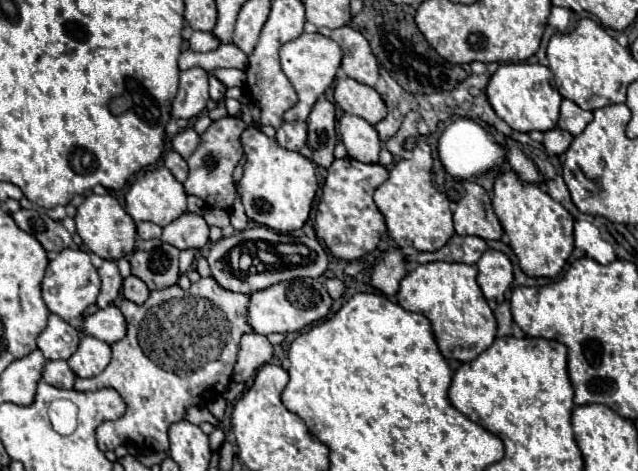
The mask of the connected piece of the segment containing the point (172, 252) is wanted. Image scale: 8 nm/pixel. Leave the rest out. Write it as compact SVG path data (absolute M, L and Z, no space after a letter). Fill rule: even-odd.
M158 245L152 251L136 251L130 257L132 275L142 279L150 291L166 289L178 281L178 249L172 245Z

